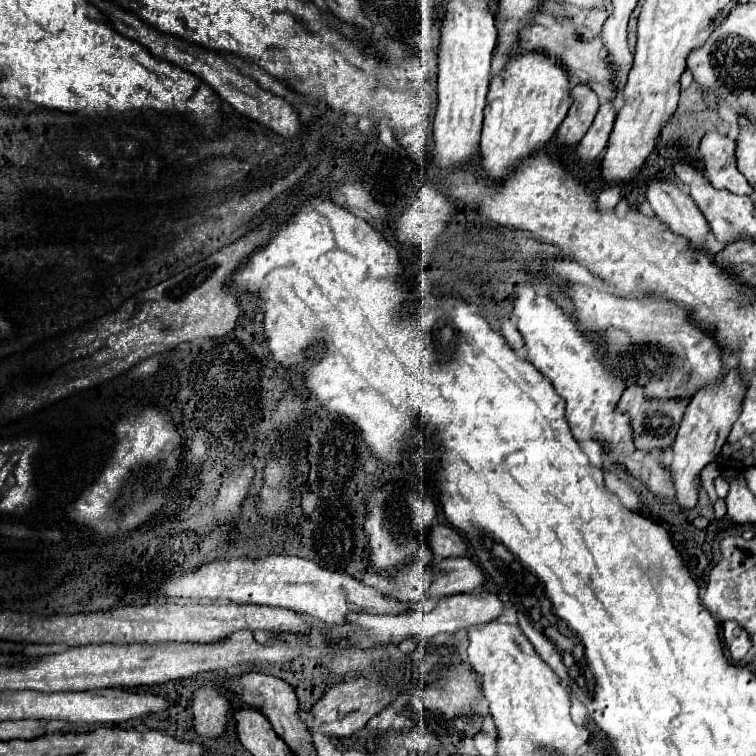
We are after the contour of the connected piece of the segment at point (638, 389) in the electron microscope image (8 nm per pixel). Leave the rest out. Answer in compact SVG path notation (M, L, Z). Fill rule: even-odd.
M628 386L626 392L620 398L618 408L626 410L632 416L632 426L634 426L634 440L638 450L652 450L656 446L670 446L676 438L678 426L684 418L686 406L688 406L688 398L672 398L672 400L654 400L654 398L646 398L644 396L644 386Z

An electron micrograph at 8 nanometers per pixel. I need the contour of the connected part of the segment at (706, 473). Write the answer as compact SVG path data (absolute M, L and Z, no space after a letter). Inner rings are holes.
M717 462L708 464L701 472L702 487L708 493L709 499L715 503L718 499L714 488L714 480L721 475L722 469Z

